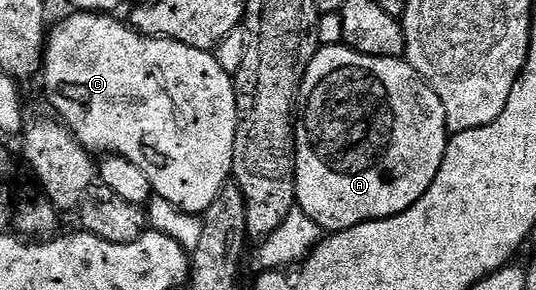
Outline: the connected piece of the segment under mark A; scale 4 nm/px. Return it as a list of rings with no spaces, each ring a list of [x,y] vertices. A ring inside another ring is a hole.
[[[324,44],[315,54],[313,63],[309,63],[309,71],[303,80],[301,94],[301,124],[297,129],[295,143],[295,200],[298,208],[302,209],[313,223],[317,223],[320,230],[338,231],[357,227],[366,221],[380,221],[386,217],[396,217],[405,212],[437,179],[437,171],[441,171],[441,163],[445,159],[449,134],[447,132],[447,120],[445,119],[445,107],[441,107],[441,99],[427,86],[427,80],[418,73],[406,59],[398,57],[370,57],[356,49],[348,49],[346,44]]]

